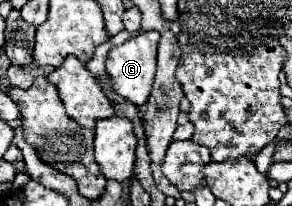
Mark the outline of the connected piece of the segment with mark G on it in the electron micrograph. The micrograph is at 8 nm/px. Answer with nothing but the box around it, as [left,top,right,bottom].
[105,32,159,106]

